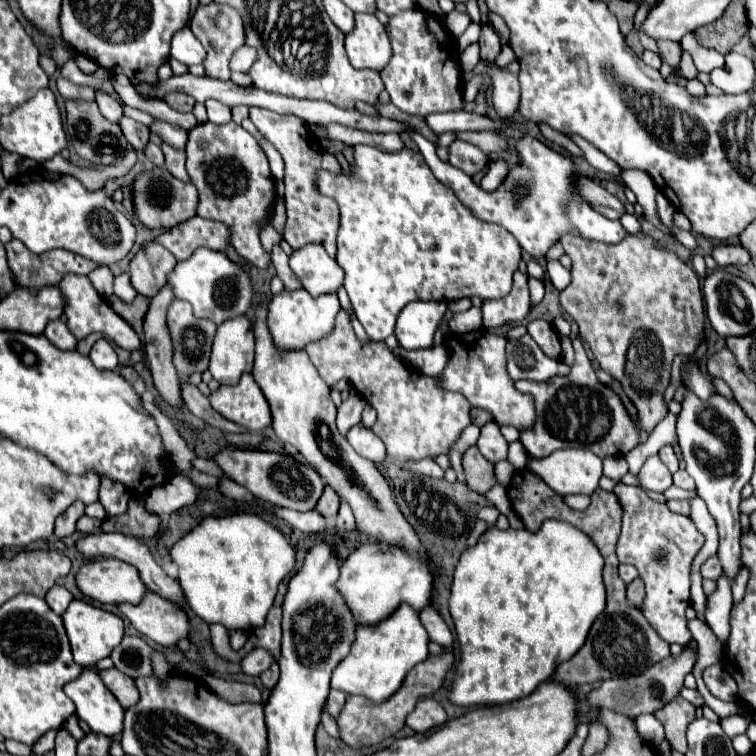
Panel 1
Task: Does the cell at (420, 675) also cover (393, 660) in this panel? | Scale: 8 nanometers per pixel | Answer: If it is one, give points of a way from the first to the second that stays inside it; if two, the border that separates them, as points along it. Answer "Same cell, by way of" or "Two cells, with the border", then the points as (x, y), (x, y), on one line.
Two cells, with the border (346, 697), (362, 696), (373, 702), (373, 704), (385, 703), (401, 688), (405, 678), (415, 667), (415, 664), (420, 664), (430, 655)

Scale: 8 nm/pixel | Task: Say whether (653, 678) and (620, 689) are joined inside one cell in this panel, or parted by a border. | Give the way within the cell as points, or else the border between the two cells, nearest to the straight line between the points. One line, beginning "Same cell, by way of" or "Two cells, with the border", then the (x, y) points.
Same cell, by way of (636, 690)

